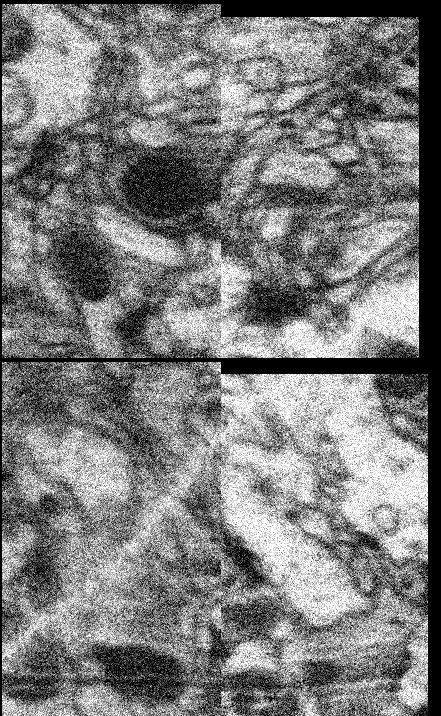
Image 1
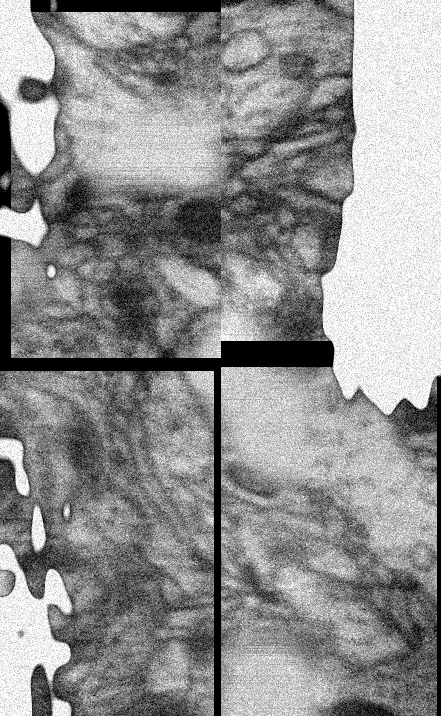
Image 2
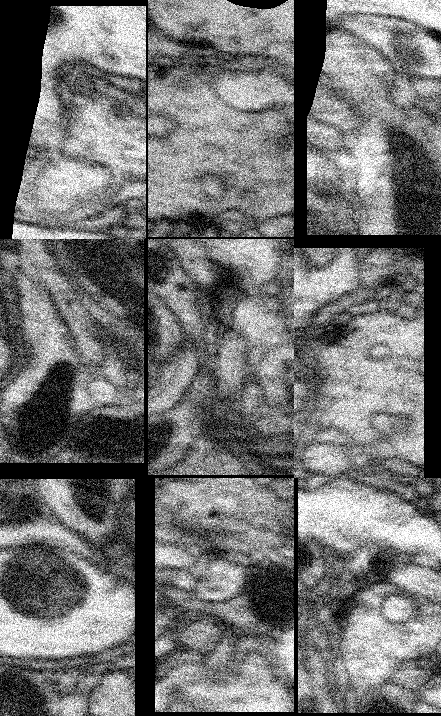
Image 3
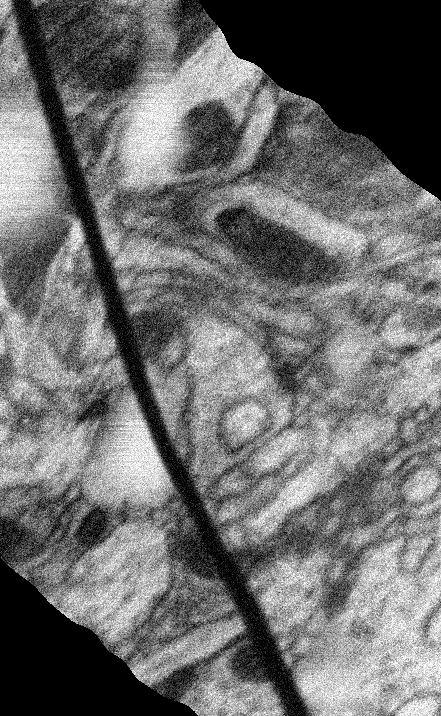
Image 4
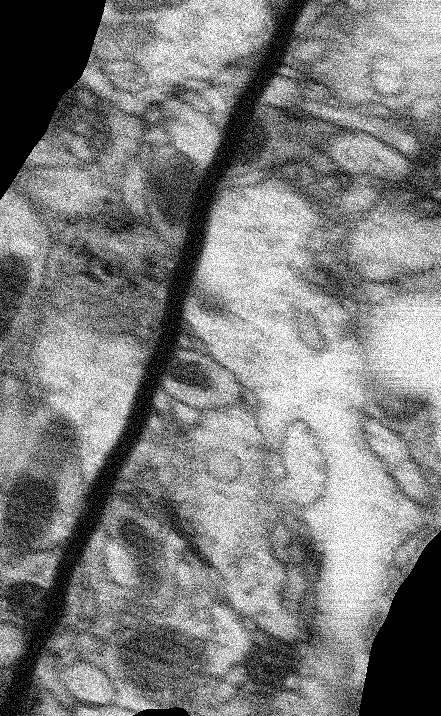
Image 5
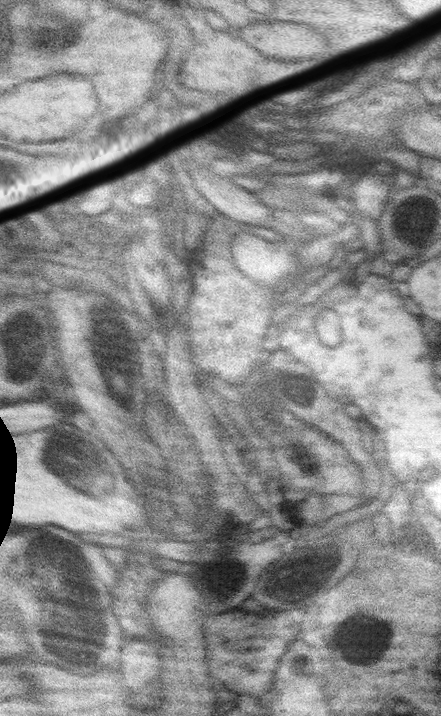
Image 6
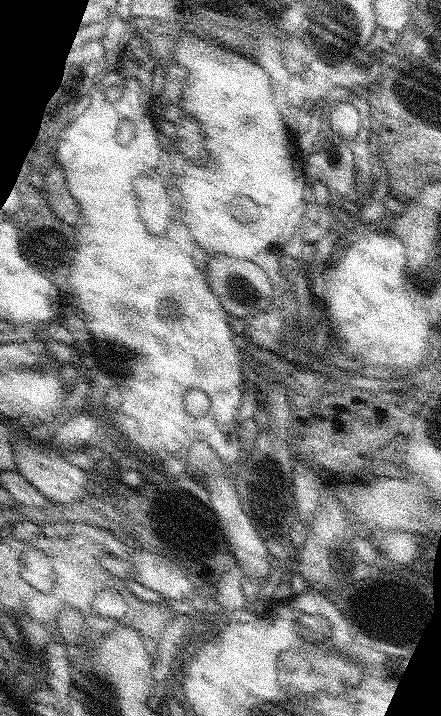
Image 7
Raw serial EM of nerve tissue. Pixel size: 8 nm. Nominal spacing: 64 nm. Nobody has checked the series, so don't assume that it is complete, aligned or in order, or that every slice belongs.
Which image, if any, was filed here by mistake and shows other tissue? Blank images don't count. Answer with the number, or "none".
none

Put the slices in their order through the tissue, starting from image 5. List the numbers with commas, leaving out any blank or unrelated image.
5, 7, 1, 2, 6, 4, 3

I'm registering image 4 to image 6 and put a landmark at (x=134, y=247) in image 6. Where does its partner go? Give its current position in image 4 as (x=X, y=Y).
(x=335, y=327)

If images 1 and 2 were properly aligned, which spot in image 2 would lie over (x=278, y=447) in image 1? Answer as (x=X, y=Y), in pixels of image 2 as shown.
(x=300, y=503)

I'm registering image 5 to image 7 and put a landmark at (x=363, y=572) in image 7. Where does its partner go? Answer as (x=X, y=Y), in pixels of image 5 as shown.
(x=78, y=132)

